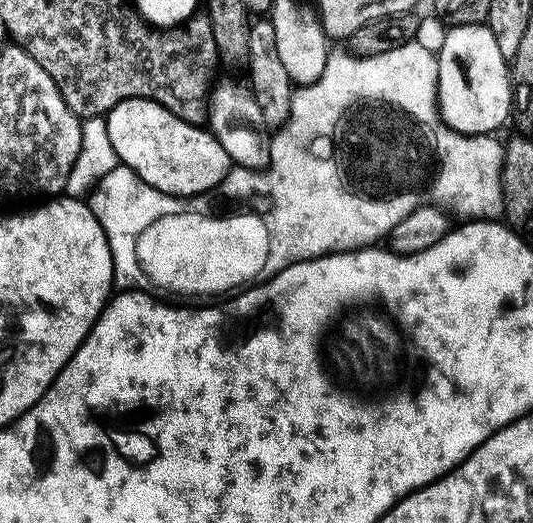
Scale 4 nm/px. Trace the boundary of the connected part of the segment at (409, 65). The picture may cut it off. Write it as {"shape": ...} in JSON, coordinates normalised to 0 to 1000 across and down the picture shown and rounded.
{"shape":[[[769,78],[752,90],[734,92],[726,101],[687,113],[647,105],[619,103],[600,147],[552,180],[544,226],[535,239],[542,249],[542,273],[550,273],[550,281],[542,281],[542,296],[557,296],[565,312],[572,312],[572,304],[587,304],[587,312],[580,312],[580,327],[610,327],[610,342],[617,342],[617,449],[625,449],[625,474],[634,484],[690,474],[705,467],[700,465],[705,457],[720,459],[737,434],[756,423],[756,415],[779,407],[788,396],[816,396],[835,407],[859,403],[867,411],[863,417],[872,423],[917,423],[938,413],[944,403],[942,275],[932,275],[923,256],[878,258],[857,250],[829,226],[822,187],[820,105],[805,99],[790,78]]]}

